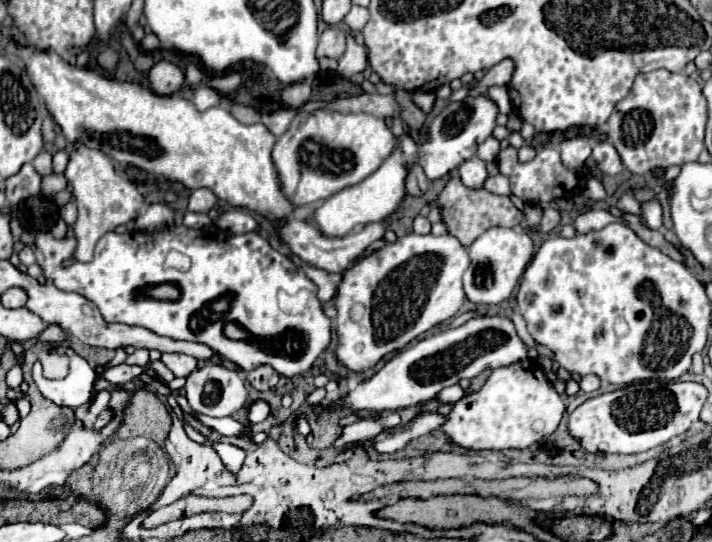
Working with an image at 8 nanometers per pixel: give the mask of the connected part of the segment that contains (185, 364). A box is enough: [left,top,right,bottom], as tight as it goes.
[160,354,196,378]

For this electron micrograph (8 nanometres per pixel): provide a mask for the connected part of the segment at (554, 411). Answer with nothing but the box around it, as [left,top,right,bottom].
[440,358,564,450]

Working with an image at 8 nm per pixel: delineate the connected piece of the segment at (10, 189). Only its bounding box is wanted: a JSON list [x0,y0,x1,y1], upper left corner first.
[6,164,40,204]

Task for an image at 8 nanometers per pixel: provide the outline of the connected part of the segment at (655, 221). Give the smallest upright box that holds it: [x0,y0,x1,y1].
[642,200,662,230]

